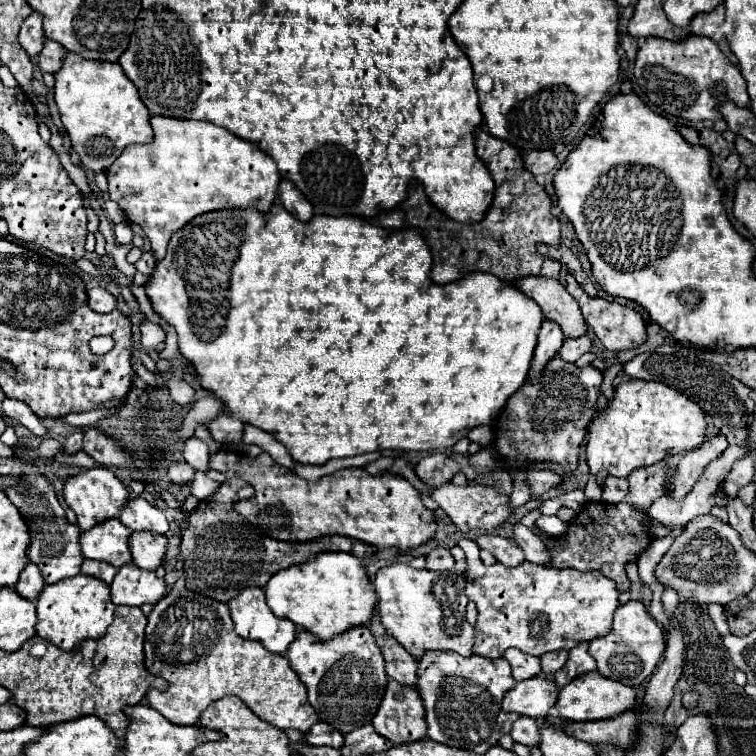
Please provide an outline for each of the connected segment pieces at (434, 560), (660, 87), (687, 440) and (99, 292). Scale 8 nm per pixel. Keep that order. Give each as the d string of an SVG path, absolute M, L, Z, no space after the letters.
M442 546L434 548L434 550L430 552L430 556L426 556L426 568L430 568L430 570L440 570L440 572L452 570L452 568L454 568L454 558L452 558L450 550L448 550L448 548L442 548Z
M688 36L682 42L646 38L636 56L634 76L654 106L692 122L720 120L722 114L716 108L722 102L730 100L740 108L748 106L750 102L740 70L730 64L716 42L704 36Z
M628 380L616 388L614 400L608 404L608 408L598 412L598 416L592 420L590 430L588 430L586 456L588 456L588 466L592 474L596 474L598 470L606 470L610 472L610 476L628 478L630 472L636 468L650 466L650 464L664 460L666 456L702 446L704 438L706 438L706 416L694 400L686 398L684 394L676 392L674 388L662 382Z
M94 286L94 288L90 288L86 294L88 294L88 306L90 306L94 312L104 314L104 312L116 310L116 298L114 298L106 288Z

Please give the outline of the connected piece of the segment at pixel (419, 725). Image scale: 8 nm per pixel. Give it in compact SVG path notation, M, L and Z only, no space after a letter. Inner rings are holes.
M390 680L372 726L394 744L426 738L426 714L418 690Z

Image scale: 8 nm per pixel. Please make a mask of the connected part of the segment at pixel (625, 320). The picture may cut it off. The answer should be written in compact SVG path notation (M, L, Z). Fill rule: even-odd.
M566 274L566 290L578 300L580 304L580 312L588 324L588 328L598 336L598 340L606 346L606 350L612 350L612 352L620 352L620 350L634 350L638 346L642 346L646 342L646 324L642 320L642 316L628 308L628 306L622 306L618 302L610 302L610 300L604 300L604 298L590 298L580 286L578 282L574 280L572 274Z

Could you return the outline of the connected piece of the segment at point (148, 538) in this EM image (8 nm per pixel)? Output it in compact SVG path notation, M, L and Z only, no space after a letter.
M134 532L130 536L130 552L134 556L134 564L144 570L156 570L168 560L166 546L168 538L160 534Z

